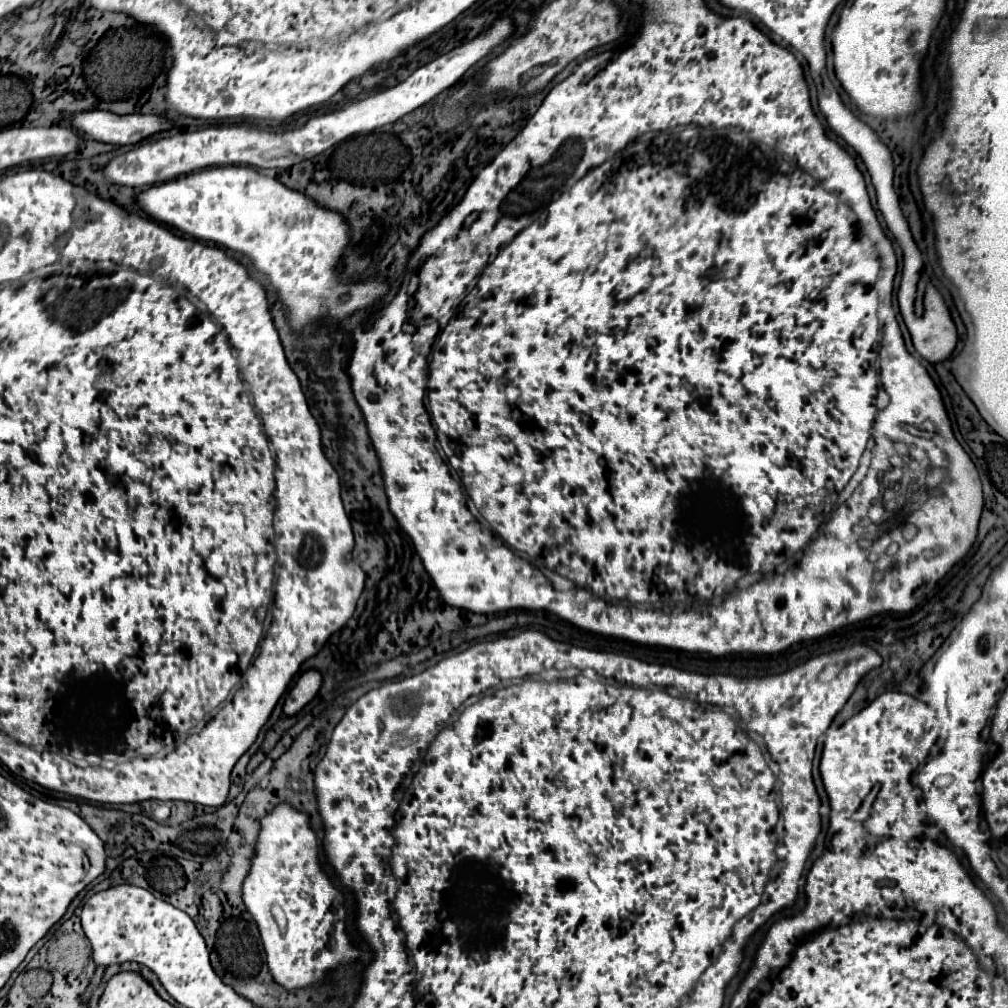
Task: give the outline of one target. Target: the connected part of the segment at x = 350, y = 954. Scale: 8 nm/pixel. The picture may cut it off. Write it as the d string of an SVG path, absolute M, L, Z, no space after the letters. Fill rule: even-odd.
M279 805L273 809L273 813L269 813L269 817L265 817L265 821L261 821L261 833L257 839L255 857L251 861L251 871L243 883L243 901L261 931L273 979L289 991L319 983L327 969L359 957L359 949L351 947L351 941L345 933L343 893L321 869L319 845L315 833L309 827L309 817L291 805Z

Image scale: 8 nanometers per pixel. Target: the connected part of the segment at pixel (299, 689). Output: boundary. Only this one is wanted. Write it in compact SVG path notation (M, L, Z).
M309 669L309 671L301 673L295 687L285 697L283 713L285 715L297 715L317 695L319 687L321 687L321 673L319 671Z

